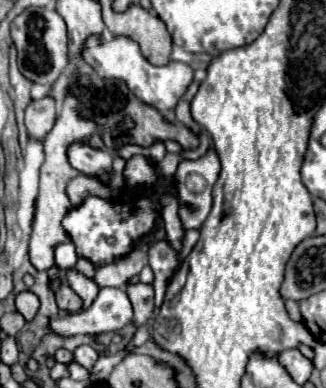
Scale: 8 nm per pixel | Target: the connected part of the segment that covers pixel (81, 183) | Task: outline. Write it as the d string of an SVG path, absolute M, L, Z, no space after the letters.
M82 174L76 176L74 180L70 180L66 192L68 192L68 196L70 196L72 206L80 206L80 204L84 202L84 198L88 198L88 196L98 196L98 198L114 200L110 186L100 184L98 180L88 178L88 176L82 176Z

